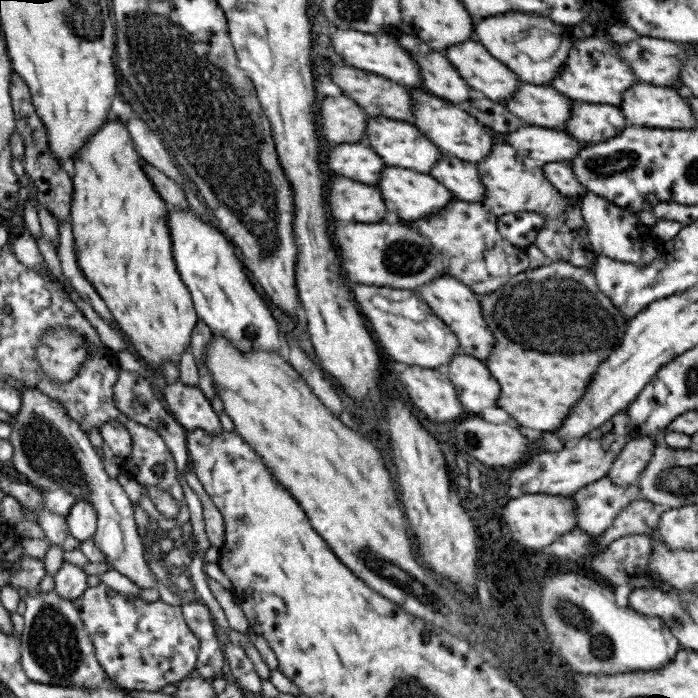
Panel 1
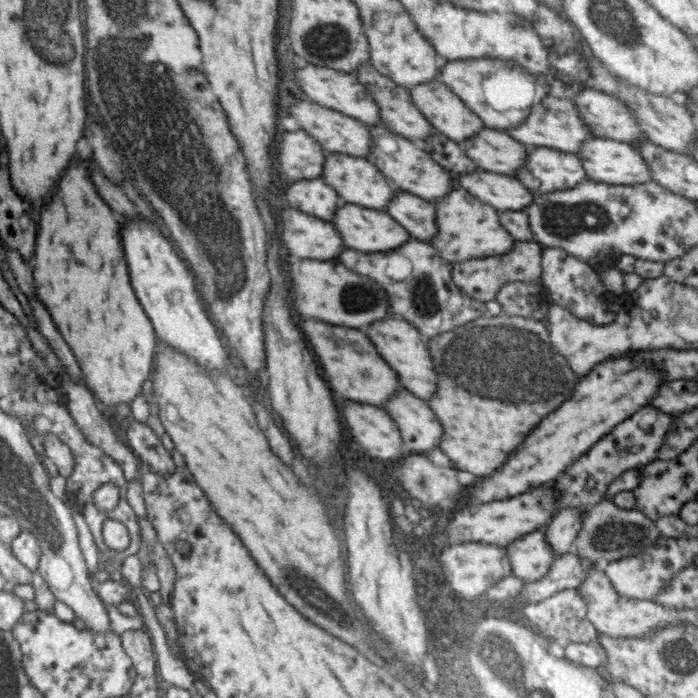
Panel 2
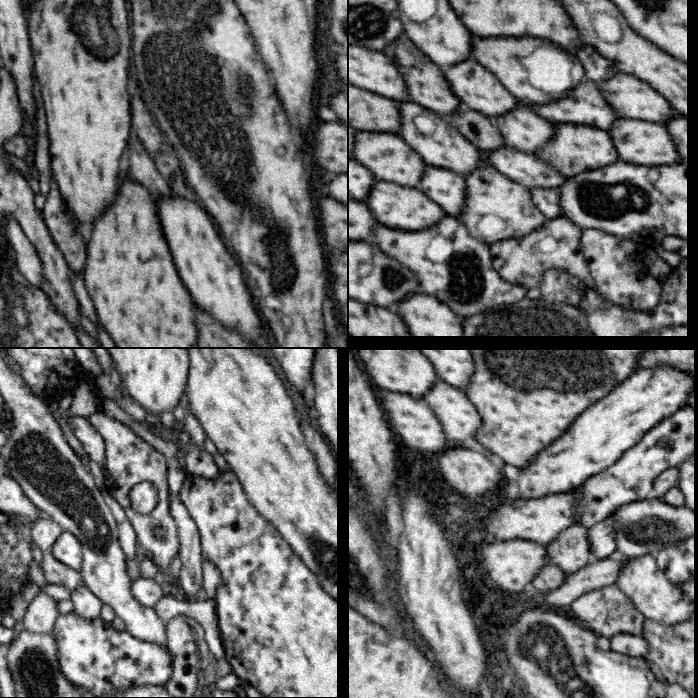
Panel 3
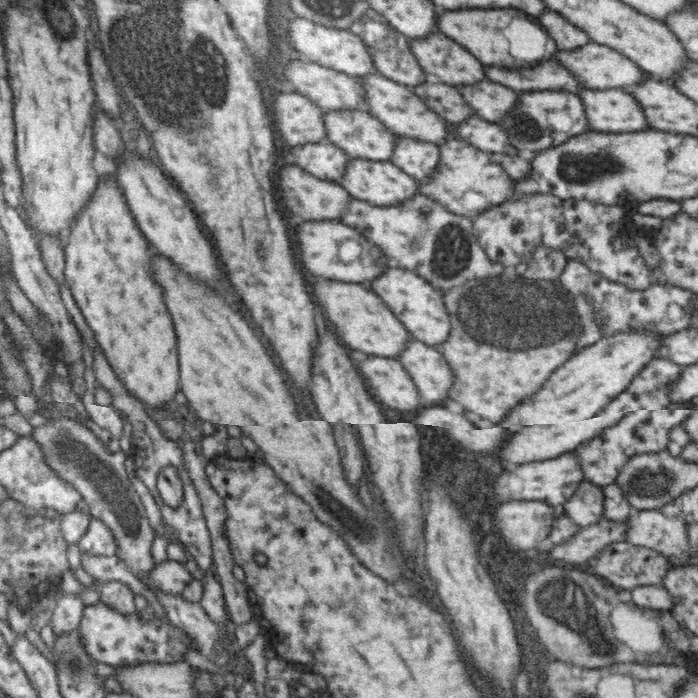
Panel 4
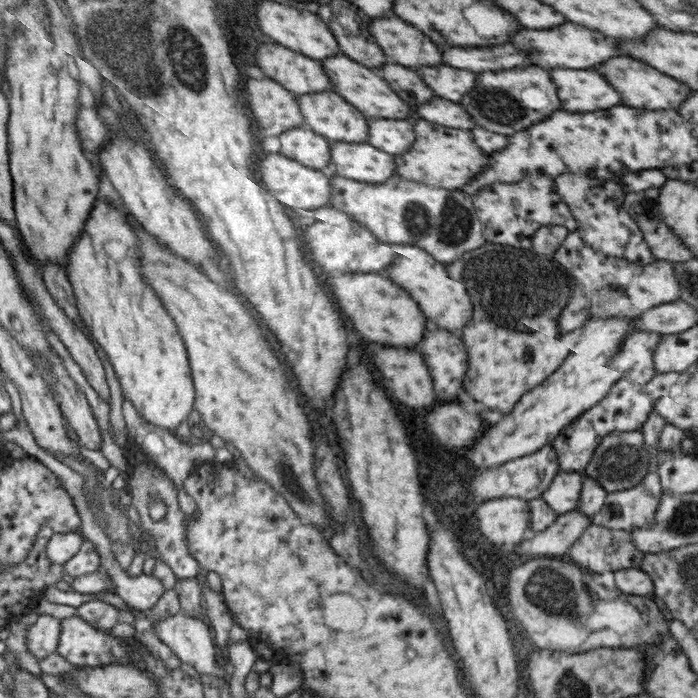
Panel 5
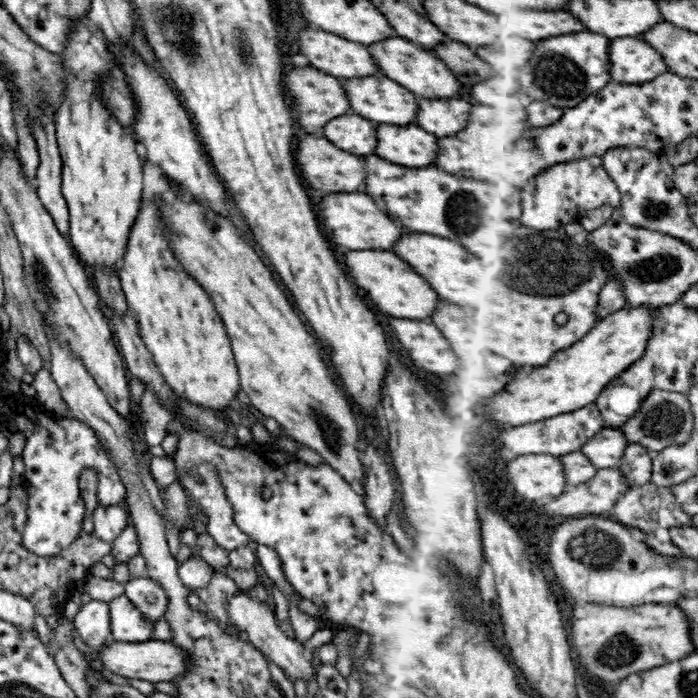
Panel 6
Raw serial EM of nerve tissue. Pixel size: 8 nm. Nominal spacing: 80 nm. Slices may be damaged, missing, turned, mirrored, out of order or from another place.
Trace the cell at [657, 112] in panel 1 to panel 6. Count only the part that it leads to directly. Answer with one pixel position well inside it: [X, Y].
[632, 61]

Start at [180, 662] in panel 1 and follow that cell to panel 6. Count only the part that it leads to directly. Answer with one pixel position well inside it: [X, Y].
[127, 626]

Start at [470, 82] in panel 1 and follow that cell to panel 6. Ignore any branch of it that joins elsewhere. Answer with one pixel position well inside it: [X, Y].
[450, 14]

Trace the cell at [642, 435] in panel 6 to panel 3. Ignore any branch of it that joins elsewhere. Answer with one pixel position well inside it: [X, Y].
[644, 527]

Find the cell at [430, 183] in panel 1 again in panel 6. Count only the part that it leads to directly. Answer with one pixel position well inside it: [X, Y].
[411, 147]

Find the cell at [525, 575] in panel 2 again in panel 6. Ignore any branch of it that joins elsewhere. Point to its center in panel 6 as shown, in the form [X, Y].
[604, 451]

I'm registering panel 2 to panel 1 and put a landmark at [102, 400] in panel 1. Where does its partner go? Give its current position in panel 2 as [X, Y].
[54, 422]

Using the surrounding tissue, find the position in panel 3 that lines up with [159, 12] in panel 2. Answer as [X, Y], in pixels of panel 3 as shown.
[207, 5]

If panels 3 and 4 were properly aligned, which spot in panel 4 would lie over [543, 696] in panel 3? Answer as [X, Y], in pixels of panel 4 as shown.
[570, 653]

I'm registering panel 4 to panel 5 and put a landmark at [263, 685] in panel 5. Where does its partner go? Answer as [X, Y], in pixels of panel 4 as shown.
[282, 682]

